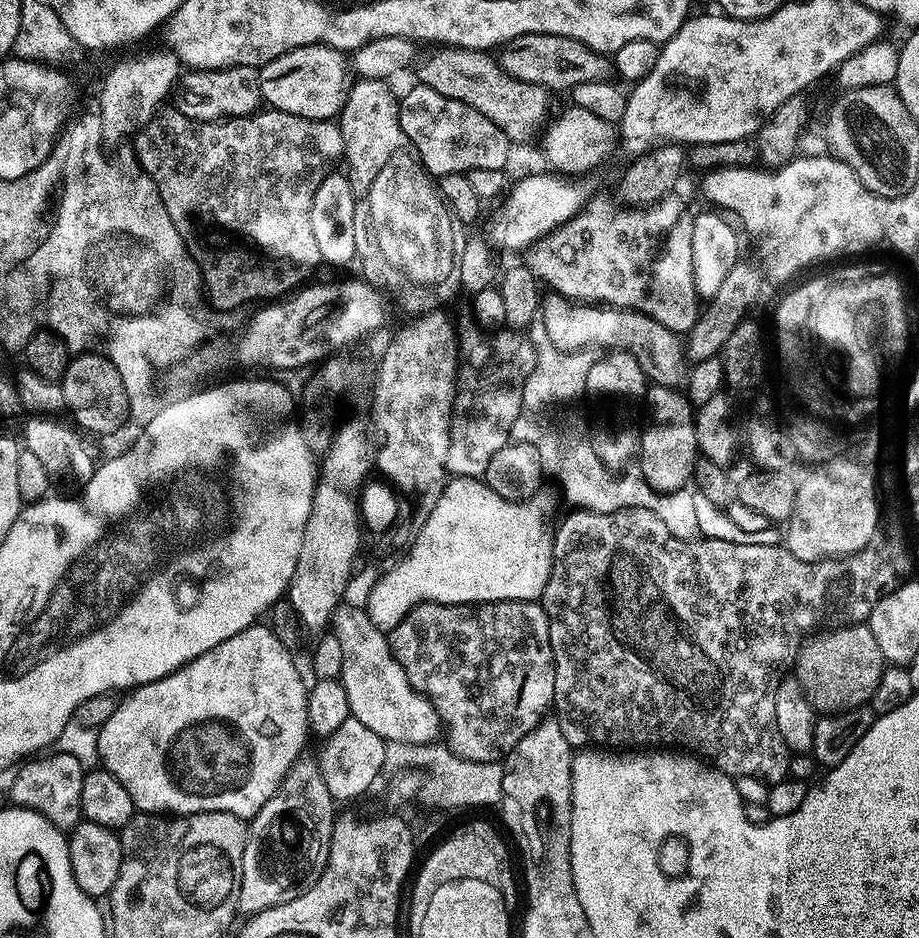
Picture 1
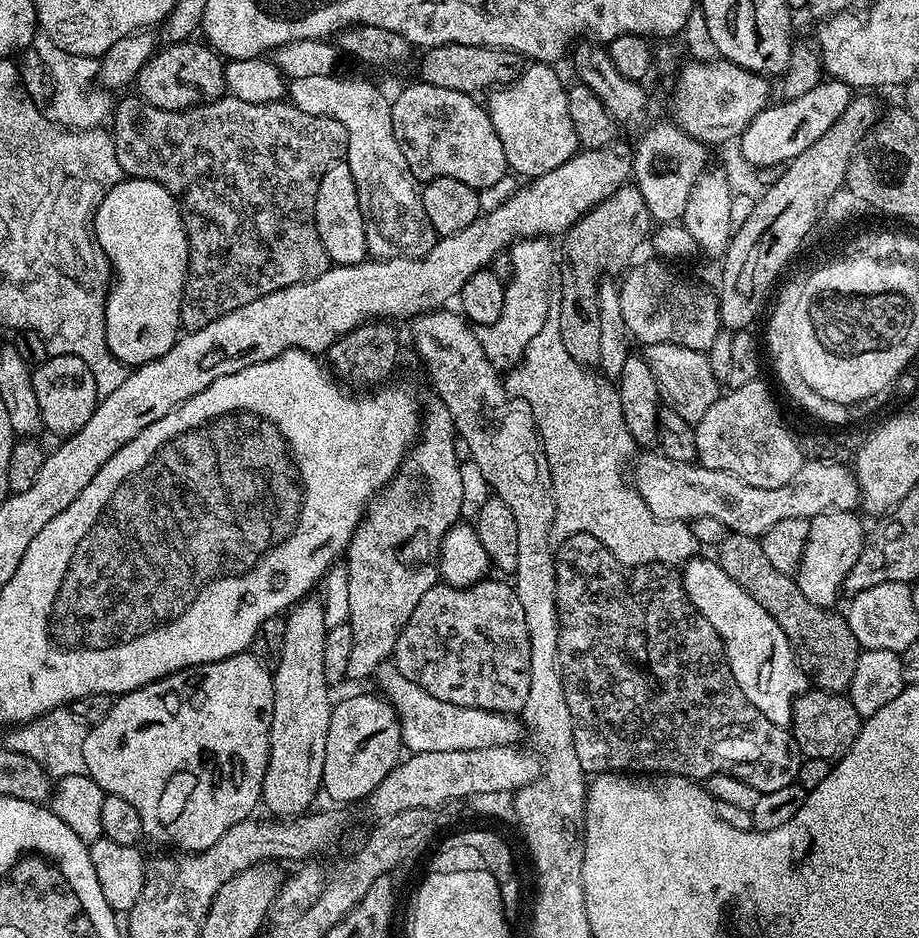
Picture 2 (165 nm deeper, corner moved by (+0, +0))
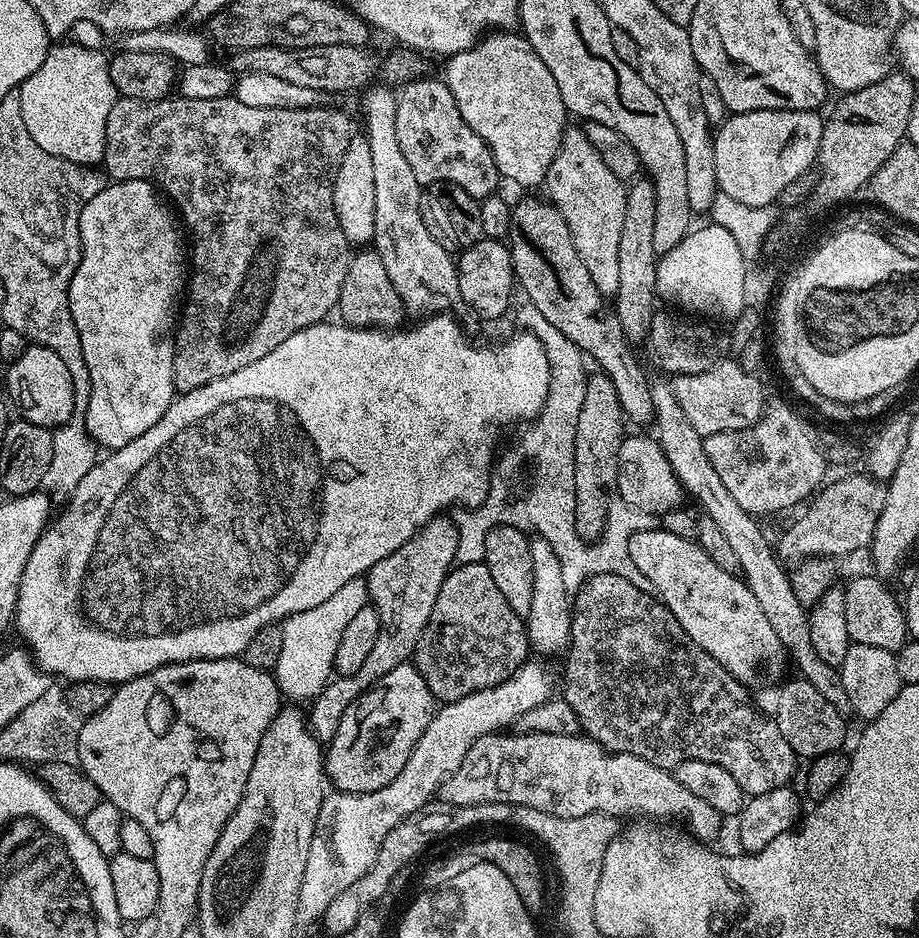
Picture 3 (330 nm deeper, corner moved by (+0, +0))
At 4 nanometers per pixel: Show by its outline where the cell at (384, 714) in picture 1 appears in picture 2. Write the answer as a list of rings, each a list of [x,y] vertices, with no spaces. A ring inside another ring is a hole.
[[[385,662],[375,670],[374,681],[381,688],[379,691],[382,693],[383,699],[387,700],[392,705],[396,715],[400,717],[400,733],[404,739],[403,747],[407,749],[409,753],[413,752],[441,752],[442,750],[490,750],[491,748],[511,748],[521,743],[520,739],[525,739],[526,725],[523,719],[517,718],[515,715],[505,715],[503,712],[491,712],[490,710],[482,710],[481,708],[475,708],[474,706],[454,706],[454,702],[442,702],[442,698],[434,698],[434,694],[426,694],[426,690],[422,690],[422,686],[414,686],[414,682],[410,682],[410,678],[402,678],[402,674],[398,671],[395,664],[391,662]]]

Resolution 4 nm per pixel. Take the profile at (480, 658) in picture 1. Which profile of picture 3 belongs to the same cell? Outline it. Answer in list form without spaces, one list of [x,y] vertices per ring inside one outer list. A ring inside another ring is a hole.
[[[483,562],[456,564],[442,582],[442,590],[438,590],[434,610],[430,610],[430,618],[418,638],[414,653],[416,669],[418,674],[422,674],[426,686],[430,686],[433,701],[449,704],[458,698],[466,698],[466,694],[498,686],[510,679],[529,656],[530,645],[525,621],[514,614],[514,610],[510,610],[506,598],[502,598],[502,593],[498,591],[494,578],[490,578],[488,567]]]

